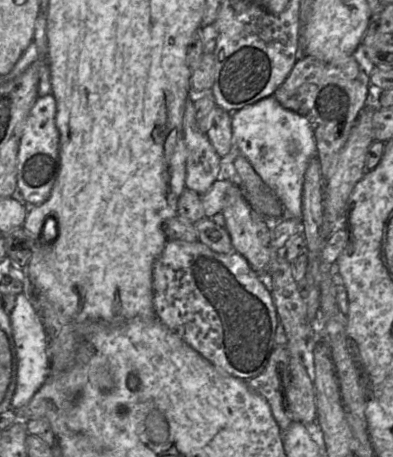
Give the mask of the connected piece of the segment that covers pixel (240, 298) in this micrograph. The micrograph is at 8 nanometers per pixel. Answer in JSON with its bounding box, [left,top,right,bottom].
[152,240,279,380]

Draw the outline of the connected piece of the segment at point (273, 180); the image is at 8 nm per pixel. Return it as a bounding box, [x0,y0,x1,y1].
[231,95,317,220]

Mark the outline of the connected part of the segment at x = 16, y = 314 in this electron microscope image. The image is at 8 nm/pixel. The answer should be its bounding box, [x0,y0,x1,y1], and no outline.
[9,293,48,410]

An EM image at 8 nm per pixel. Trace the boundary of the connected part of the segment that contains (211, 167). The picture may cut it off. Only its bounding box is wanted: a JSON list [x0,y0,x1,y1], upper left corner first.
[182,93,225,196]

